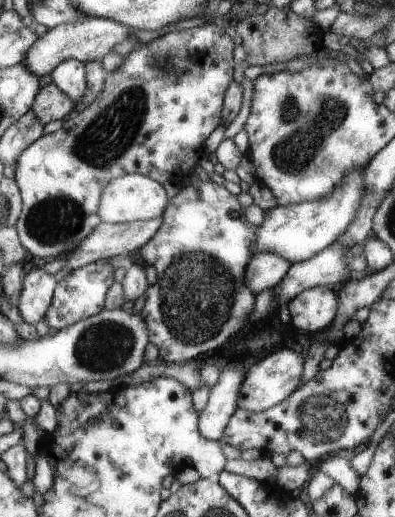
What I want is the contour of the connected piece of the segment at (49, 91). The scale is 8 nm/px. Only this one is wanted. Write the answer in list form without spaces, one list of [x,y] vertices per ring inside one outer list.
[[[52,82],[40,88],[32,103],[32,112],[43,125],[52,120],[62,120],[73,113],[75,101]]]

